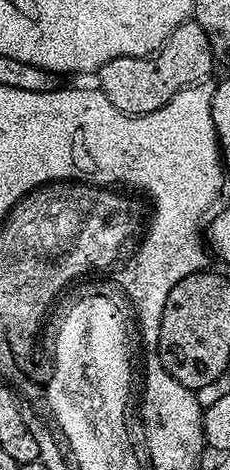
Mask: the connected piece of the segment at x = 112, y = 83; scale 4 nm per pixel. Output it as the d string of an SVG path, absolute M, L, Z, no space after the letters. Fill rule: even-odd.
M194 20L178 24L174 32L160 45L155 54L146 58L122 56L102 64L98 71L98 89L118 108L127 114L149 114L166 104L180 90L205 81L214 67L210 40Z

